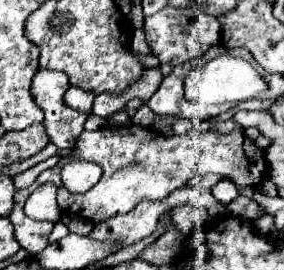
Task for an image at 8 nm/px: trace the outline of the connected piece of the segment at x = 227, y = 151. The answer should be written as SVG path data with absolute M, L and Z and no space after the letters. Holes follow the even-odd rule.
M136 124L130 126L102 126L94 132L82 132L72 156L62 156L60 162L44 170L36 182L28 188L28 192L40 188L46 182L52 182L58 188L56 202L58 208L66 214L76 214L94 224L104 222L116 214L128 214L136 208L142 198L162 200L176 188L186 186L192 178L206 174L222 174L228 176L234 184L240 186L258 186L266 174L266 158L264 154L250 142L242 132L232 134L216 134L216 132L192 132L186 136L164 136L154 134L149 128ZM78 158L96 162L102 168L102 178L96 186L92 186L86 194L72 194L60 182L60 168L64 160ZM138 162L138 164L136 164ZM140 168L140 170L138 170Z

